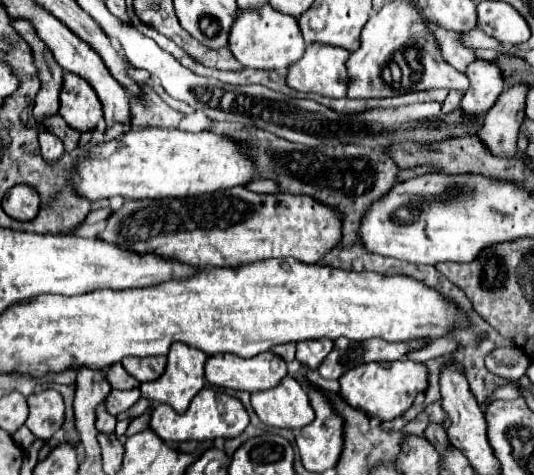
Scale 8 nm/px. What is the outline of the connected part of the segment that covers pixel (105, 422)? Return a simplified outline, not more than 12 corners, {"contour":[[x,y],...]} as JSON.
{"contour":[[105,401],[97,409],[97,429],[113,433],[117,419],[105,407]]}

